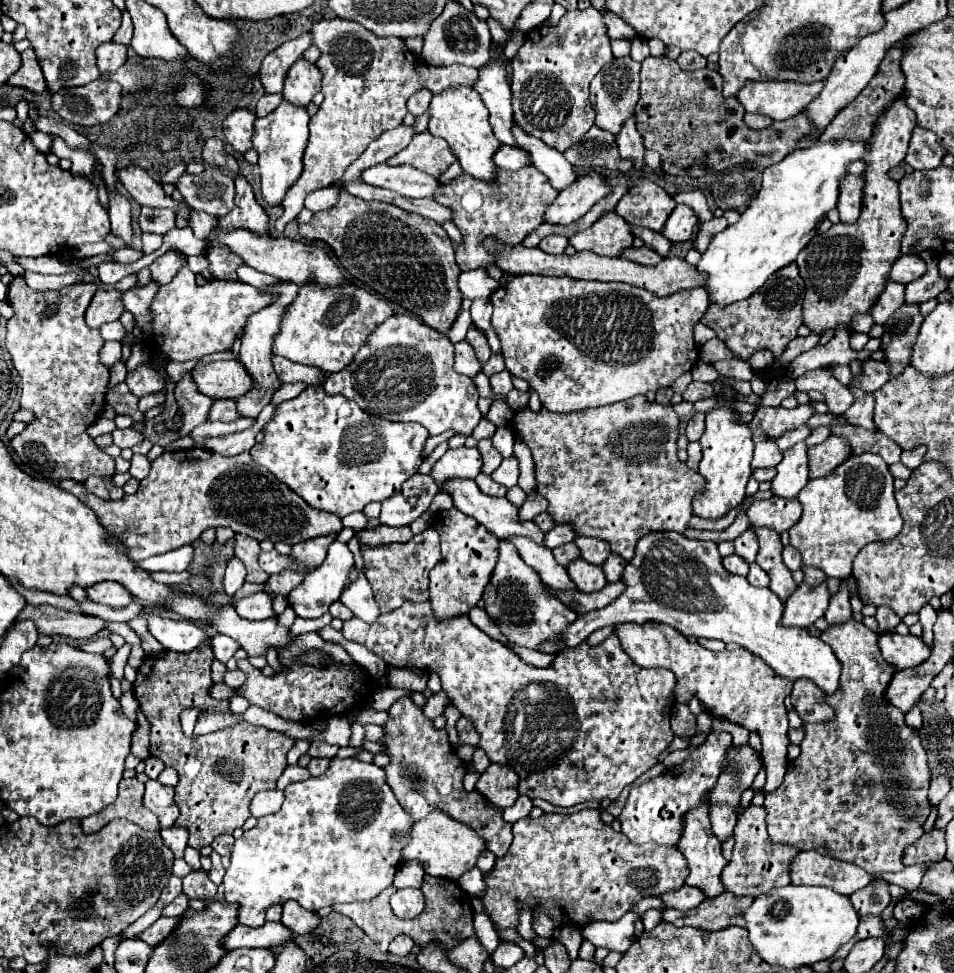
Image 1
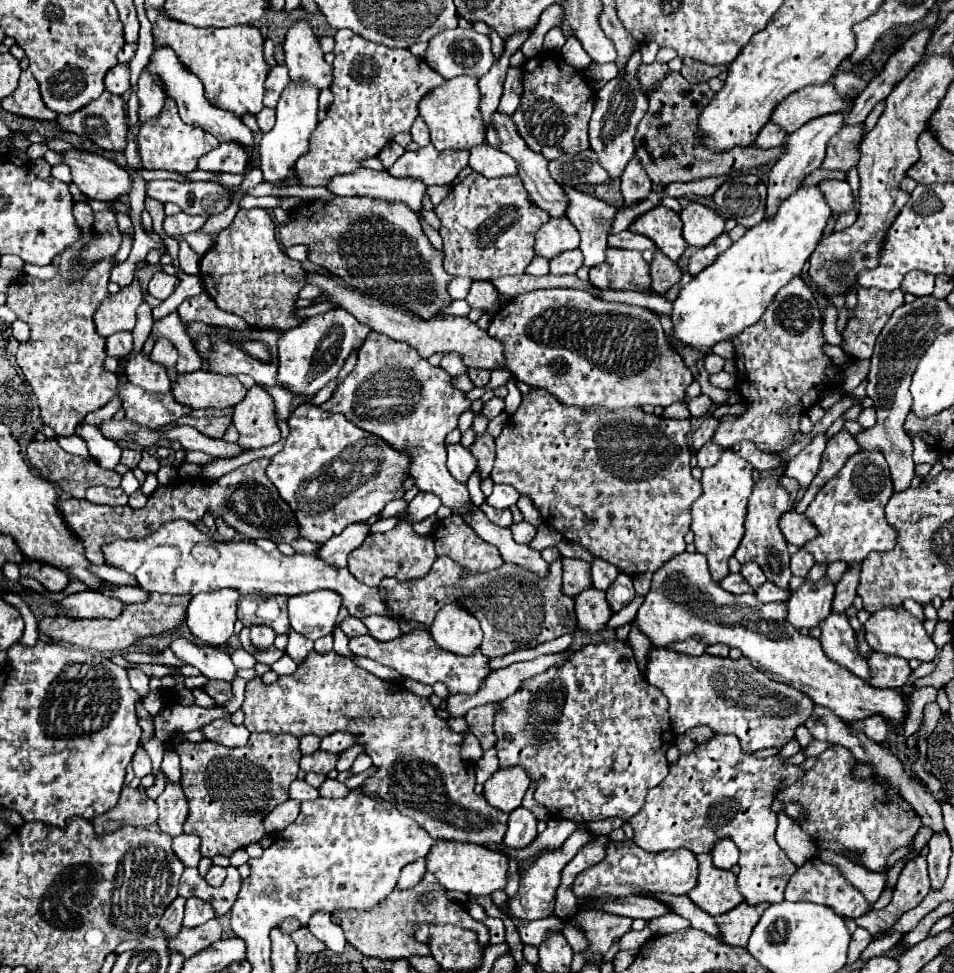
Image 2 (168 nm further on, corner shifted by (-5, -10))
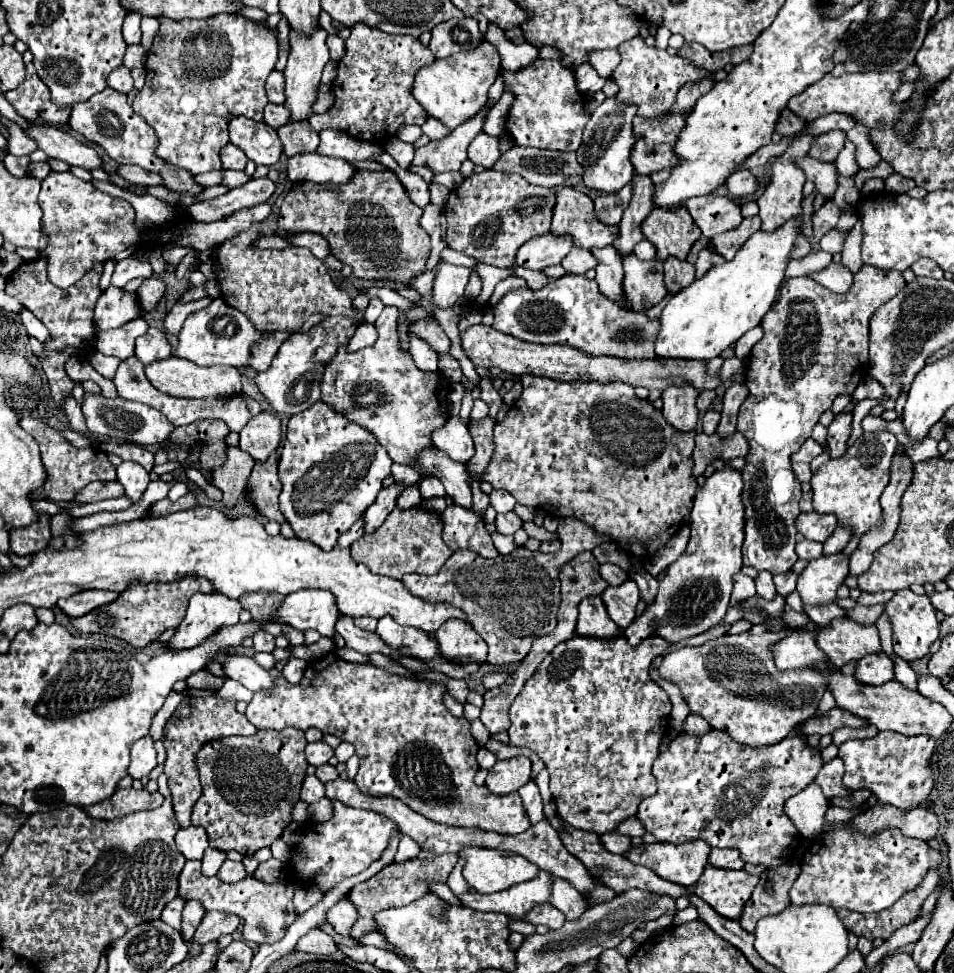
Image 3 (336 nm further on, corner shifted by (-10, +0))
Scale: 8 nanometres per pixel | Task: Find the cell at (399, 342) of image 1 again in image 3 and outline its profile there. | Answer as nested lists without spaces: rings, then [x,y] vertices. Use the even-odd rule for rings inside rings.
[[[385,306],[374,326],[379,338],[373,346],[353,354],[339,348],[339,354],[327,364],[321,382],[321,400],[371,430],[393,462],[411,466],[421,474],[417,464],[419,454],[433,448],[433,430],[445,426],[449,420],[447,392],[450,384],[441,374],[438,377],[435,372],[419,370],[411,354],[401,348],[395,306]]]

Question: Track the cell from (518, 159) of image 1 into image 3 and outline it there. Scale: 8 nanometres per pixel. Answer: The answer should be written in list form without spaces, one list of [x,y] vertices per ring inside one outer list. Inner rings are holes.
[[[479,134],[471,146],[469,146],[469,160],[473,164],[479,164],[483,168],[491,168],[501,156],[501,150],[499,150],[499,138],[495,136],[489,136],[489,134]]]

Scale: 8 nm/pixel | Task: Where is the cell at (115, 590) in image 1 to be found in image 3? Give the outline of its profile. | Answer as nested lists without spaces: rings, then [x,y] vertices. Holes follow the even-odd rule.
[[[83,590],[79,594],[73,594],[71,598],[65,598],[65,600],[59,600],[57,606],[71,618],[75,616],[85,616],[87,612],[103,606],[103,604],[109,604],[109,602],[115,602],[119,598],[119,594],[115,592],[107,592],[107,590]]]

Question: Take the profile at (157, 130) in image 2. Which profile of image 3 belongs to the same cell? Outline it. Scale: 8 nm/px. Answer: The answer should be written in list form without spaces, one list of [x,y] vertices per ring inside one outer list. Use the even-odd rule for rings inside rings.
[[[219,14],[205,20],[175,22],[169,18],[157,18],[161,22],[153,48],[149,50],[145,70],[145,86],[133,100],[133,110],[145,118],[155,130],[159,146],[157,158],[187,170],[189,174],[201,174],[221,170],[219,150],[229,142],[227,118],[247,116],[257,122],[263,120],[263,108],[267,106],[265,80],[277,62],[277,38],[259,22],[253,22],[239,14]]]

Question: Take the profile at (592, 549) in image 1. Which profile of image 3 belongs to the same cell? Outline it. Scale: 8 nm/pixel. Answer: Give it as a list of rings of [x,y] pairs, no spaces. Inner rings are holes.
[[[601,564],[599,572],[601,572],[603,580],[607,580],[609,586],[619,586],[621,582],[627,580],[627,572],[621,570],[617,564]]]

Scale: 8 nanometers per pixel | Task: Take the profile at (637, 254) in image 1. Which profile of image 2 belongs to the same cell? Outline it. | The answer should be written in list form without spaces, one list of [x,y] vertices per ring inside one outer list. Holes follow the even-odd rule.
[[[656,252],[650,264],[650,274],[652,274],[652,290],[660,296],[664,296],[668,288],[678,284],[682,278],[682,272],[676,266],[676,262],[668,260],[668,256],[664,256],[662,252]]]

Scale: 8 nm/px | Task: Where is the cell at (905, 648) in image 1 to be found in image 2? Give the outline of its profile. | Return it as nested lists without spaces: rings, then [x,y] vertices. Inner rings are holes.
[[[872,652],[868,658],[870,664],[870,680],[874,688],[892,688],[898,690],[904,686],[904,682],[910,678],[912,670],[904,658],[898,656],[886,656],[880,652]]]

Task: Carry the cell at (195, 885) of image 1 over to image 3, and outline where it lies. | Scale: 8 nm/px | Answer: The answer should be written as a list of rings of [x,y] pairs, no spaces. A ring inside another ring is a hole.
[[[189,900],[185,904],[185,910],[183,910],[183,930],[181,930],[183,940],[189,942],[193,938],[193,932],[199,926],[199,922],[203,920],[203,916],[205,916],[205,908],[201,906],[201,902]]]

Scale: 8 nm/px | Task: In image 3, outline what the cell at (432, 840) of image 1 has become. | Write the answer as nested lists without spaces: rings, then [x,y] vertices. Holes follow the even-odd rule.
[[[465,846],[459,850],[459,858],[465,860],[463,878],[479,894],[507,890],[507,886],[535,878],[539,870],[533,862],[527,862],[527,858],[495,848]]]

